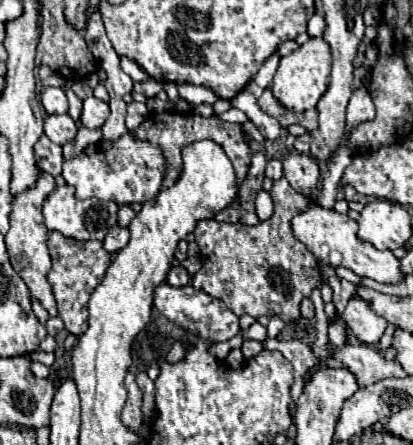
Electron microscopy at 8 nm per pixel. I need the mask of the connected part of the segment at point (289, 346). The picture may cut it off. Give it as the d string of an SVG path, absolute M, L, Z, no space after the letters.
M268 338L266 340L268 348L278 350L286 360L294 364L294 386L292 386L292 402L298 400L298 392L302 392L304 384L304 374L312 368L312 364L326 364L331 368L344 368L341 362L328 357L324 362L312 352L308 344L302 340L278 340L278 338Z

